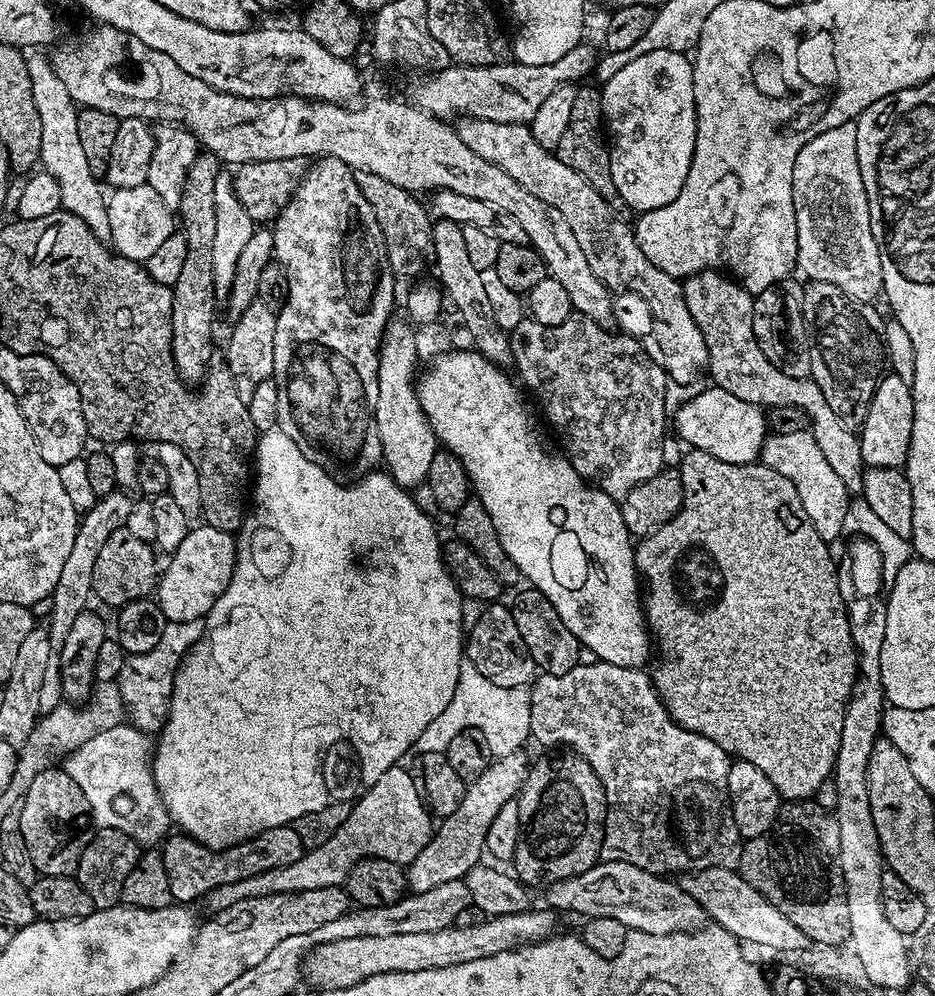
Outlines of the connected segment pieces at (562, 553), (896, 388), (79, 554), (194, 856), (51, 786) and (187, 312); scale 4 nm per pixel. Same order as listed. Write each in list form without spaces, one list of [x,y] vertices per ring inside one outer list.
[[[447,350],[441,356],[434,357],[427,365],[428,372],[421,371],[415,381],[416,397],[424,416],[428,420],[428,425],[432,427],[437,441],[447,451],[455,454],[462,462],[462,466],[468,475],[468,482],[475,499],[480,501],[480,505],[490,514],[494,522],[494,530],[498,530],[498,542],[502,542],[502,550],[510,554],[510,562],[514,562],[517,573],[521,577],[528,579],[527,583],[531,587],[537,588],[543,596],[558,610],[558,618],[566,622],[566,630],[578,638],[585,649],[593,652],[597,661],[614,666],[626,666],[627,668],[645,667],[648,660],[648,648],[650,652],[650,633],[644,619],[644,606],[642,603],[642,589],[636,574],[636,550],[634,547],[634,537],[626,530],[626,522],[622,522],[620,505],[612,500],[602,490],[593,488],[588,481],[583,480],[574,470],[574,466],[569,462],[568,457],[559,451],[551,452],[544,445],[544,440],[540,437],[540,432],[536,429],[536,420],[528,413],[528,408],[524,405],[524,400],[520,397],[521,389],[512,385],[512,380],[507,376],[503,367],[491,364],[485,356],[475,350],[468,352],[454,352]]]
[[[885,374],[881,376],[870,402],[870,410],[858,429],[861,454],[868,468],[903,469],[910,454],[910,434],[914,434],[914,398],[911,383]]]
[[[132,440],[120,441],[113,445],[109,451],[109,456],[114,463],[116,490],[108,495],[99,497],[96,503],[85,515],[81,515],[77,523],[73,549],[70,550],[69,557],[66,558],[65,565],[62,566],[61,577],[52,591],[48,602],[50,606],[50,622],[47,630],[50,640],[50,655],[47,659],[47,667],[43,675],[43,683],[40,689],[40,713],[48,714],[63,703],[63,690],[61,686],[61,654],[62,648],[66,644],[67,631],[74,622],[79,612],[85,611],[92,600],[93,576],[95,559],[98,558],[99,551],[103,544],[110,538],[110,534],[122,527],[130,514],[136,497],[140,494],[138,484],[138,470],[142,459],[142,454],[138,452],[139,445]]]
[[[292,826],[266,830],[229,848],[207,848],[189,836],[169,835],[159,851],[162,854],[162,866],[166,868],[166,879],[170,882],[173,901],[177,905],[188,906],[191,905],[191,900],[203,901],[208,893],[218,890],[218,886],[230,886],[230,882],[242,882],[242,878],[298,862],[306,849],[301,833],[296,833],[296,830]]]
[[[48,767],[31,782],[19,805],[20,829],[22,838],[26,838],[26,846],[30,850],[30,862],[34,862],[37,873],[42,876],[72,876],[78,862],[82,858],[82,850],[86,850],[94,828],[90,802],[86,802],[86,794],[82,794],[82,786],[66,774],[63,767]]]
[[[211,154],[197,155],[196,160],[190,166],[190,170],[186,176],[186,182],[184,183],[184,189],[182,190],[182,202],[178,209],[178,220],[182,225],[182,231],[186,238],[186,258],[182,270],[178,273],[178,282],[174,282],[170,287],[172,290],[172,361],[176,367],[176,372],[180,375],[181,380],[189,386],[196,386],[203,381],[204,377],[208,374],[208,369],[213,363],[214,357],[212,357],[212,323],[216,320],[216,303],[218,303],[218,297],[216,295],[216,287],[214,286],[214,233],[216,229],[216,223],[218,223],[218,214],[214,214],[214,182],[218,182],[218,178],[222,174],[222,164],[215,156]]]

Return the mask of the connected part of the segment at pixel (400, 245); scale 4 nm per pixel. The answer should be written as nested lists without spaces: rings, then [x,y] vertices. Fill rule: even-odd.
[[[364,168],[355,169],[358,190],[362,190],[362,198],[370,202],[374,210],[374,218],[378,218],[380,233],[386,246],[386,258],[392,271],[397,278],[412,276],[416,278],[424,267],[433,263],[432,254],[432,225],[433,217],[429,209],[424,208],[415,200],[417,198],[411,191],[388,182],[381,175],[374,174],[371,170]],[[429,216],[429,217],[428,217]]]

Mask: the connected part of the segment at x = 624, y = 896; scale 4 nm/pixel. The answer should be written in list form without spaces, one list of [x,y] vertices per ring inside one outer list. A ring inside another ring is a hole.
[[[604,860],[574,878],[547,885],[546,904],[560,914],[577,912],[580,918],[614,918],[631,931],[646,934],[674,934],[703,925],[706,917],[698,902],[686,894],[683,886],[672,880],[675,879],[642,870],[642,866],[634,866],[630,862]]]

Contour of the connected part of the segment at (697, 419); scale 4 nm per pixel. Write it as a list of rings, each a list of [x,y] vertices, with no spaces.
[[[709,386],[705,392],[692,396],[676,412],[675,435],[688,444],[689,449],[697,448],[706,454],[714,454],[714,458],[722,458],[722,462],[731,464],[750,464],[761,455],[761,448],[766,439],[766,416],[759,407],[747,404],[741,398],[727,393],[722,388]]]

